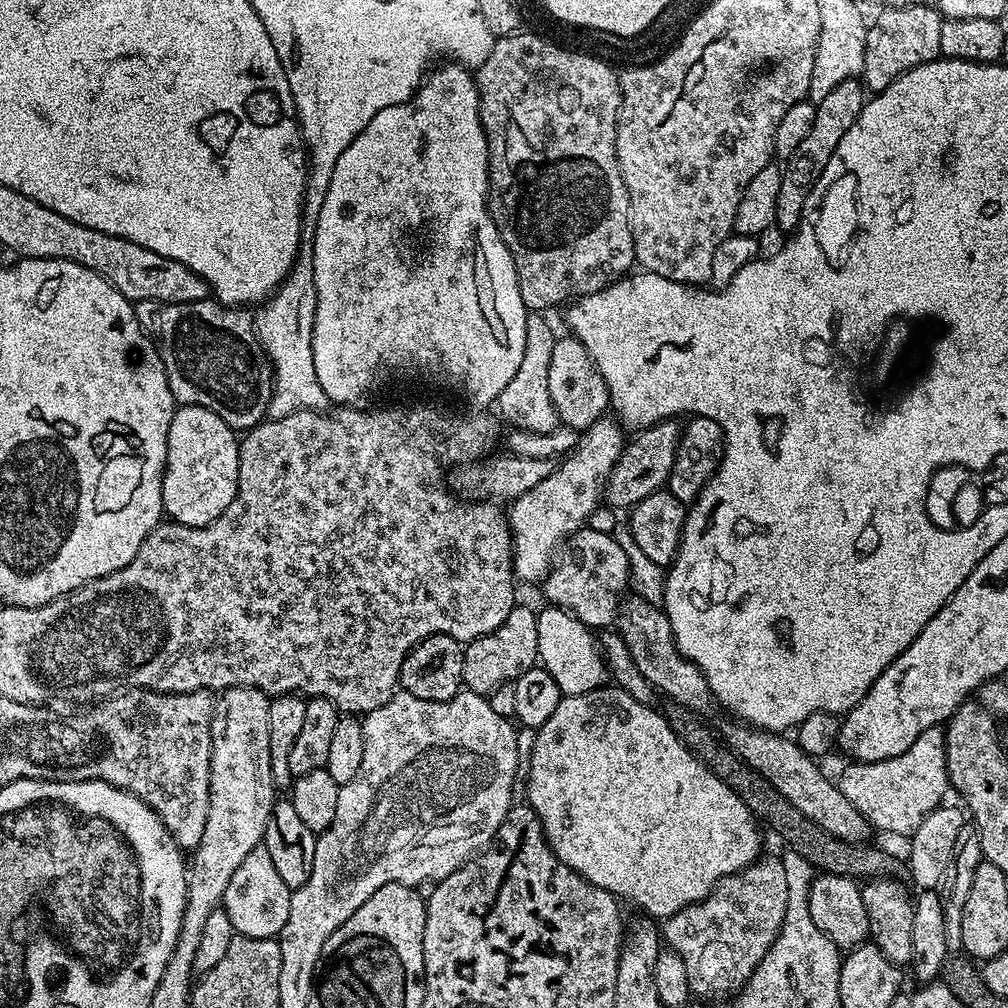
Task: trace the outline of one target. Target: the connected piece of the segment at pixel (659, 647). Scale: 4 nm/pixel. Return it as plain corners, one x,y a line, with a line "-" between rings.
640,595
625,599
620,605
618,631
626,650
630,650
630,658
634,658
634,666
642,670
646,682
650,682
657,693
697,714
705,714
714,708
714,697
702,670
678,650
670,618
661,605
651,604

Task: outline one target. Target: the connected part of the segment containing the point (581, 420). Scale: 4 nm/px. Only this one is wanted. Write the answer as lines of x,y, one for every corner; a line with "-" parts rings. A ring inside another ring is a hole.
571,334
561,335
554,346
554,354
550,354
550,402
554,402
554,410
558,414
560,424
565,428
577,430
589,428
594,422
605,419
610,408
608,387
602,374
590,358
586,346
582,346
582,342
578,342

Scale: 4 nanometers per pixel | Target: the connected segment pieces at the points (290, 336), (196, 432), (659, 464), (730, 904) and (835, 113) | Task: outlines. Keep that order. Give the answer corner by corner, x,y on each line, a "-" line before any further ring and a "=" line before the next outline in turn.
300,245
300,254
292,263
292,270
279,288
255,309
256,337
272,364
272,400
268,416
273,420
295,412
318,412
329,407
330,401
318,386
318,373
314,371
314,310
316,287
312,265
312,245
=
181,404
177,407
170,422
168,435
168,457
164,463
162,482
162,502
164,516
171,523
182,526
206,526
224,513
226,506
234,502
238,490
238,466
240,465
240,440
225,420
214,410
206,410
197,404
=
675,419
664,420
649,428
637,431
636,436
624,445
624,452
616,465
610,470
608,481
604,484
603,499
616,508
630,510
642,498
661,491
668,483
668,475
674,466
674,458
680,441
681,425
=
761,855
741,872
730,874
719,880
706,898
678,910
667,917
662,924
662,940
671,951
678,953
686,962
686,978
692,987
692,996
705,996
716,1000
719,996
735,997
736,993
748,983
754,970
764,956
772,949
772,943
780,934
780,927
786,918
786,870
779,855
=
853,78
846,82
838,82
826,98
816,105
814,114
814,126
810,126
810,134
794,150
794,154
783,165
780,177
782,186
778,186
778,210
776,211
777,229
781,228
784,234
795,232
796,227
800,225
800,215
806,206
806,198
810,195
810,190
821,183
826,162
830,162
830,154
838,150
838,142
842,142
846,130
854,126
858,114
863,110
866,103
866,89
859,79

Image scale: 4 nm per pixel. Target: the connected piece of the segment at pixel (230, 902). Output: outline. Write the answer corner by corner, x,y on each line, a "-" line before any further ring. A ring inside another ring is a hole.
261,846
250,850
250,854
246,854
246,858
239,864
238,870
234,870
226,885
222,907
226,914
230,914
230,926
234,926
237,936
271,940
279,937
282,926
286,926
292,893
293,889
288,888
278,875
270,854

